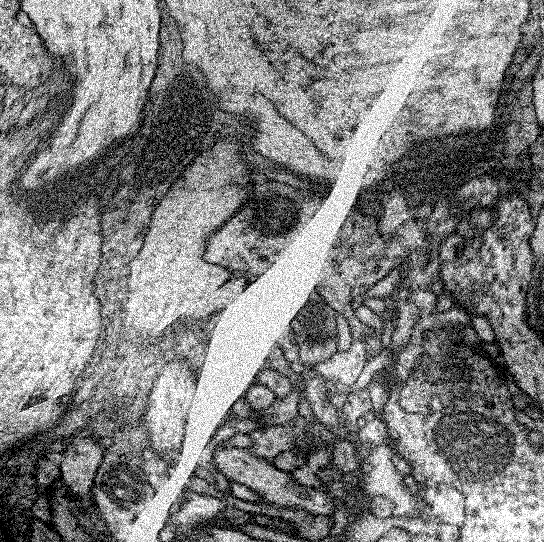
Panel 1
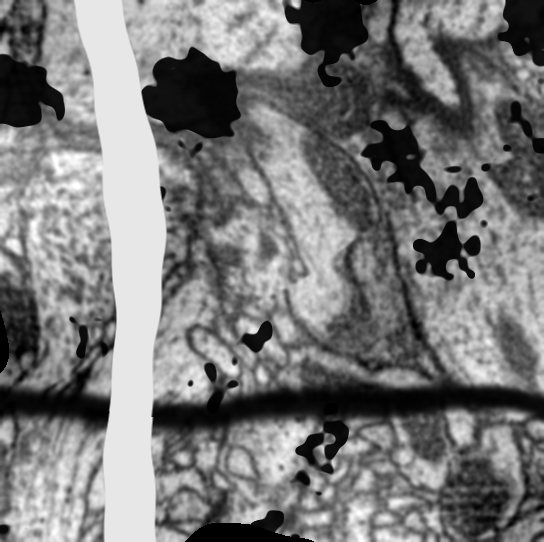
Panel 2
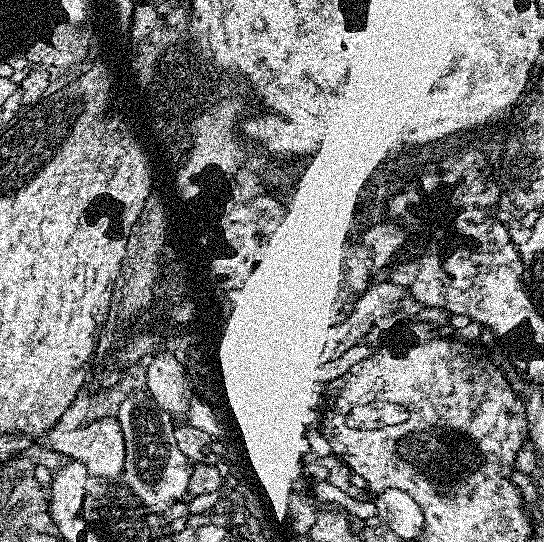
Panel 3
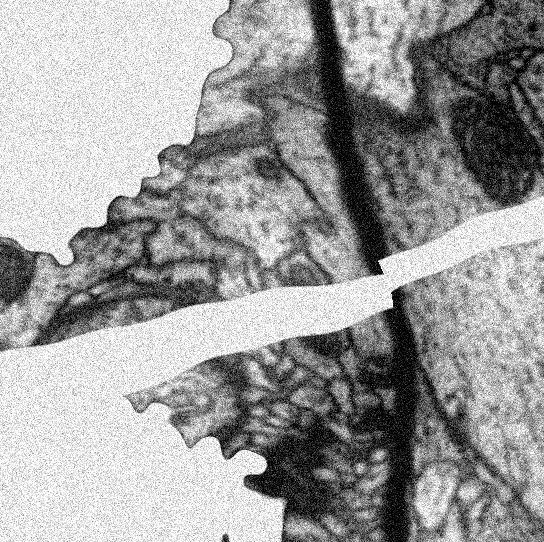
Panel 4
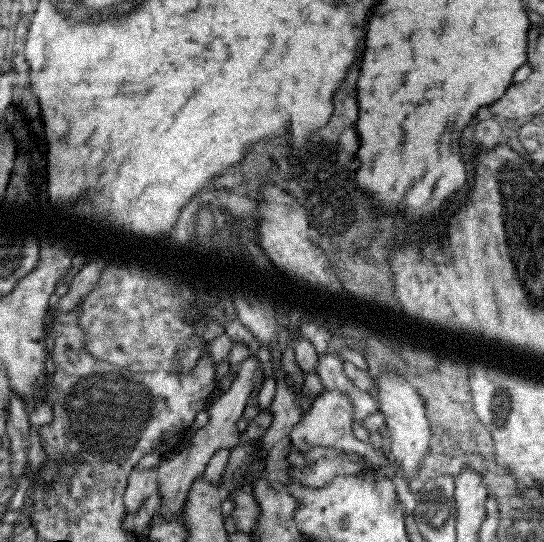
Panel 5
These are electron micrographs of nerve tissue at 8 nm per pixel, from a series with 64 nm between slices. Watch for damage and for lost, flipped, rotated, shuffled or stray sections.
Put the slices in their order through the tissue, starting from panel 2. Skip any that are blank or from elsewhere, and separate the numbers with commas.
2, 3, 4, 1, 5

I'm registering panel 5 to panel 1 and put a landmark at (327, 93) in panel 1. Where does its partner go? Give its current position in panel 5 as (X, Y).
(158, 104)

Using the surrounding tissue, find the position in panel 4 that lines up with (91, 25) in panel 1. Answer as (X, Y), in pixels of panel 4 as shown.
(414, 12)

